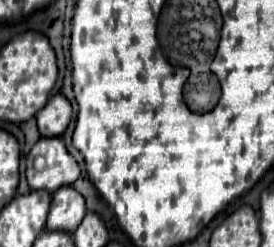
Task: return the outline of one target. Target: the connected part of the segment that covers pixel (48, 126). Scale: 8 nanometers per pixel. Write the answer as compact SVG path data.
M61 93L53 95L45 109L41 109L35 117L41 137L61 137L71 121L71 113L69 101Z

